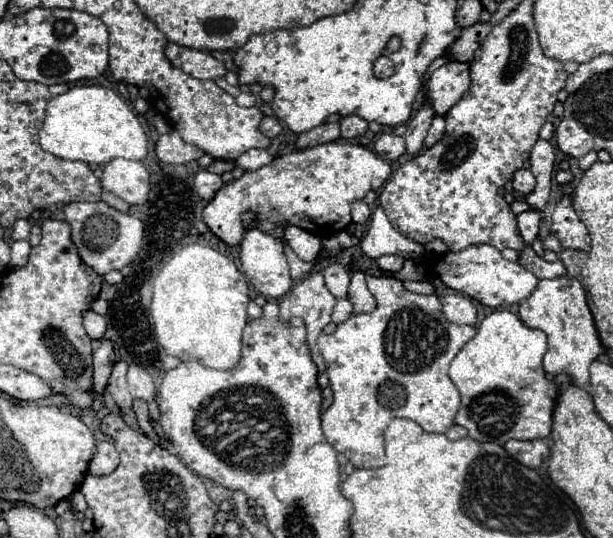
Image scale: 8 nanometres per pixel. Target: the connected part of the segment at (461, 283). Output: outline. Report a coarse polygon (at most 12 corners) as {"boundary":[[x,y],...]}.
{"boundary":[[492,245],[446,253],[434,273],[486,307],[532,295],[538,277]]}

